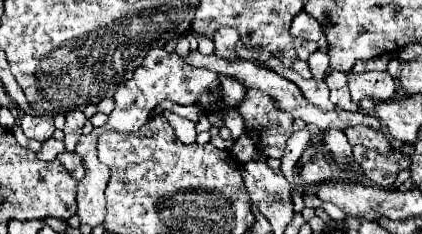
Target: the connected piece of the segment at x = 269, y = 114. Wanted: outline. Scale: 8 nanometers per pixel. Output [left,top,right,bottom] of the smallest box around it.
[237,91,293,159]

